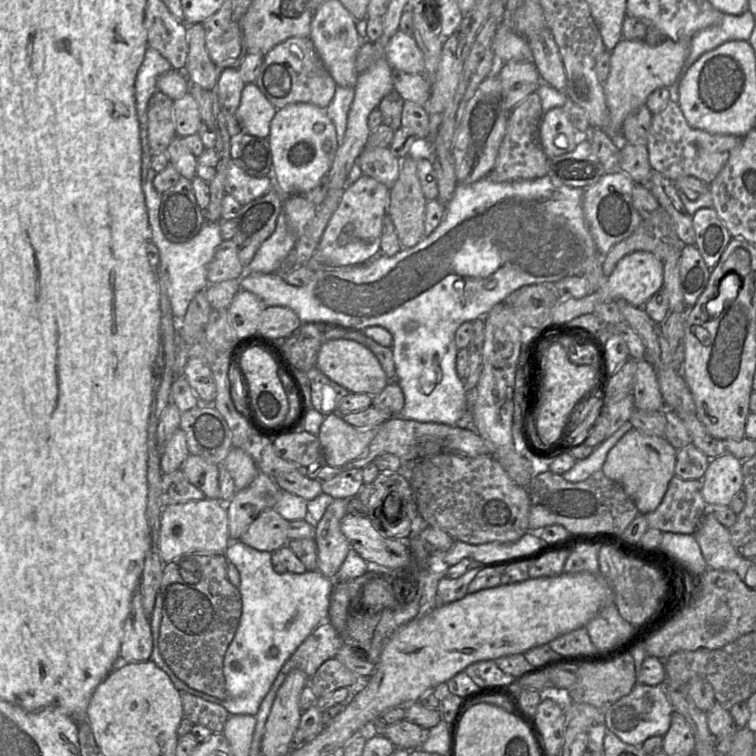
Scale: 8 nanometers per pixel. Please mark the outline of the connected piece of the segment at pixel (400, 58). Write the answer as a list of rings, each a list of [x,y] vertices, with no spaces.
[[[398,30],[385,47],[385,58],[392,69],[424,74],[424,57],[413,36]]]

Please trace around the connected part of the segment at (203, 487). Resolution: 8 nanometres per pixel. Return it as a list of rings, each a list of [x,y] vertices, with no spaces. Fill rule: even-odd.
[[[190,454],[181,470],[189,482],[204,493],[205,498],[219,500],[219,465]]]

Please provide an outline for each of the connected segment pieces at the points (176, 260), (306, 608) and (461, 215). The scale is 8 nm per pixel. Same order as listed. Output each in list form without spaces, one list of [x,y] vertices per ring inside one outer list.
[[[149,167],[149,169],[147,169],[147,179],[142,180],[148,223],[151,230],[150,241],[157,246],[160,256],[160,265],[169,275],[168,295],[171,301],[173,315],[179,322],[184,318],[188,306],[194,296],[208,287],[208,266],[214,257],[216,249],[223,239],[221,237],[220,223],[205,221],[200,231],[189,241],[185,243],[170,242],[165,237],[160,227],[159,208],[162,194],[160,194],[153,186],[153,180],[156,174],[157,173]]]
[[[232,541],[224,555],[239,571],[241,580],[239,592],[242,599],[240,622],[223,660],[228,697],[221,700],[189,687],[174,674],[161,656],[158,640],[163,597],[160,591],[156,595],[155,606],[150,617],[153,640],[150,659],[170,678],[179,692],[187,692],[219,704],[230,713],[230,716],[256,716],[283,665],[311,633],[328,620],[334,581],[323,576],[318,570],[306,571],[303,574],[289,571],[278,574],[272,567],[272,553],[259,551],[240,541]]]
[[[545,175],[543,177],[533,179],[533,180],[520,180],[520,181],[507,181],[507,182],[494,181],[490,177],[487,176],[487,177],[484,177],[484,178],[480,179],[476,182],[469,183],[469,184],[459,184],[458,183],[451,200],[446,204],[445,214],[444,214],[444,217],[443,217],[441,223],[438,225],[438,227],[430,235],[424,236],[422,238],[422,240],[417,245],[415,245],[412,248],[402,248],[397,254],[395,254],[393,256],[386,256],[386,255],[383,255],[383,254],[379,254],[373,260],[370,260],[369,262],[366,262],[365,264],[358,265],[358,266],[347,266],[345,268],[337,268],[336,270],[313,270],[314,272],[313,272],[313,276],[311,277],[311,280],[309,281],[309,283],[307,285],[302,286],[302,287],[297,287],[297,286],[293,286],[293,285],[288,284],[285,281],[285,279],[282,275],[276,273],[276,272],[278,272],[278,270],[280,269],[283,261],[288,256],[288,254],[291,252],[291,250],[294,248],[294,246],[297,242],[297,237],[292,233],[292,231],[290,230],[290,228],[287,225],[286,219],[285,219],[284,214],[283,214],[283,205],[282,205],[282,212],[280,213],[280,215],[278,217],[276,228],[275,228],[274,232],[261,244],[261,246],[257,250],[255,256],[253,257],[252,261],[246,267],[246,273],[239,280],[240,287],[241,287],[241,290],[247,290],[247,291],[252,292],[255,295],[257,295],[262,300],[265,307],[283,306],[283,307],[290,308],[291,310],[293,310],[296,313],[296,315],[301,320],[302,324],[303,323],[327,323],[327,324],[337,325],[337,326],[340,326],[342,328],[349,328],[349,329],[356,329],[356,330],[363,330],[366,327],[370,327],[370,326],[381,326],[381,327],[385,328],[386,330],[388,330],[391,333],[391,335],[393,337],[393,343],[392,343],[391,349],[392,349],[392,352],[393,352],[396,374],[395,374],[395,379],[392,379],[390,381],[396,381],[399,384],[399,386],[401,387],[401,389],[403,391],[403,394],[404,394],[404,407],[401,410],[399,415],[402,418],[405,418],[405,419],[408,419],[408,420],[415,420],[415,421],[418,421],[418,422],[432,422],[432,423],[446,424],[446,425],[450,425],[450,426],[471,426],[471,418],[470,418],[470,414],[469,414],[469,392],[466,390],[465,382],[463,381],[463,379],[461,379],[458,376],[457,371],[456,371],[456,356],[457,356],[457,352],[459,350],[457,348],[456,344],[455,344],[456,330],[458,329],[458,327],[462,323],[464,323],[466,321],[474,321],[478,318],[485,317],[489,313],[489,311],[496,304],[504,302],[505,299],[511,293],[520,289],[523,286],[535,285],[535,284],[554,284],[554,283],[556,283],[556,282],[558,282],[558,281],[560,281],[560,280],[562,280],[566,277],[583,276],[587,267],[590,265],[590,263],[592,263],[594,261],[595,257],[603,257],[602,255],[600,255],[598,253],[595,242],[594,242],[594,240],[593,240],[593,238],[590,234],[590,231],[588,229],[586,220],[584,218],[583,208],[582,208],[583,193],[584,193],[584,189],[569,187],[569,186],[565,186],[565,185],[559,183],[559,182],[553,182],[552,179],[548,175]]]

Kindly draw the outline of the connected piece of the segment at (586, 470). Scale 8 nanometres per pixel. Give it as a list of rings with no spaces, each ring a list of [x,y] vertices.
[[[627,421],[612,436],[594,448],[589,457],[576,461],[575,465],[561,476],[570,483],[578,483],[586,480],[593,473],[602,470],[608,452],[631,429],[633,429],[633,426]]]

